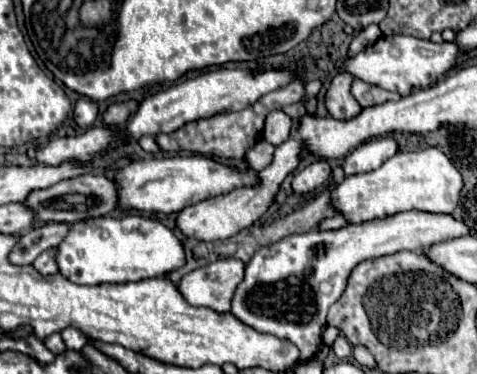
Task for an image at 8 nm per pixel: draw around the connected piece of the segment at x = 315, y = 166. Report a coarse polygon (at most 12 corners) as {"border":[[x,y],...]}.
{"border":[[325,159],[309,163],[294,176],[295,193],[311,193],[331,175]]}

